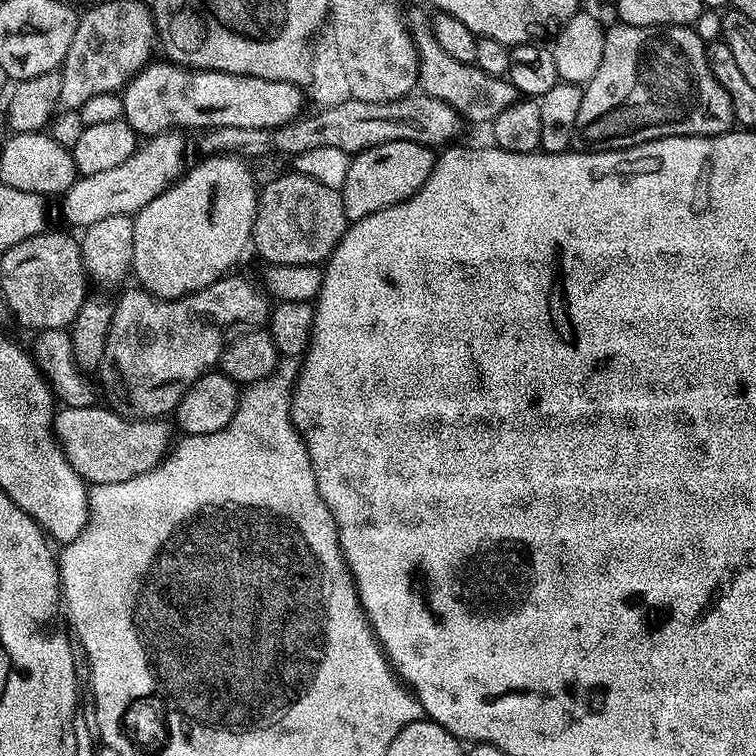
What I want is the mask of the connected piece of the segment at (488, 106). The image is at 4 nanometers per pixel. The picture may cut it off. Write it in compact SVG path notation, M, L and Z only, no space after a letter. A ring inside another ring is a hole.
M423 7L421 8L412 8L409 12L407 9L406 12L406 29L416 48L419 91L425 96L432 96L441 103L448 104L456 112L457 117L464 119L465 116L476 124L491 125L492 120L498 118L498 114L502 114L506 106L510 106L517 100L517 85L513 81L511 84L511 79L486 74L475 64L463 64L450 58L450 54L446 54L446 50L438 46L438 38L432 33L430 16L427 16L429 13Z

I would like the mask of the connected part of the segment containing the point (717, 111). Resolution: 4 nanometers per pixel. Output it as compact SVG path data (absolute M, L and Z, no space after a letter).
M619 22L613 23L613 28L609 27L604 33L604 45L602 46L602 66L598 66L598 74L590 78L588 84L583 85L582 107L578 110L578 122L576 130L579 139L585 140L587 147L592 150L610 152L617 148L633 148L639 144L645 144L651 140L661 140L667 136L721 136L724 132L733 131L734 121L732 118L732 103L730 94L722 90L722 86L714 78L714 74L708 65L708 54L705 41L700 41L700 36L688 26L670 24L667 26L630 26Z

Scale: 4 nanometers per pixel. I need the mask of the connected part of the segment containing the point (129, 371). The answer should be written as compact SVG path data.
M225 274L220 279L215 280L210 286L206 286L197 292L191 292L185 296L174 297L173 300L164 300L155 296L152 292L145 292L139 286L132 286L129 292L124 292L118 296L116 300L116 309L114 310L114 318L110 326L110 334L106 338L106 350L104 351L104 362L99 369L98 375L109 384L116 392L124 395L124 400L133 408L131 411L140 418L164 418L169 414L175 413L180 399L184 397L190 390L190 386L194 386L194 382L198 382L198 378L202 378L206 373L213 371L220 363L220 355L226 347L226 339L224 340L224 331L231 324L248 324L244 326L264 326L270 319L270 302L263 287L256 288L256 284L252 280L247 280L244 276L236 276L237 274Z

